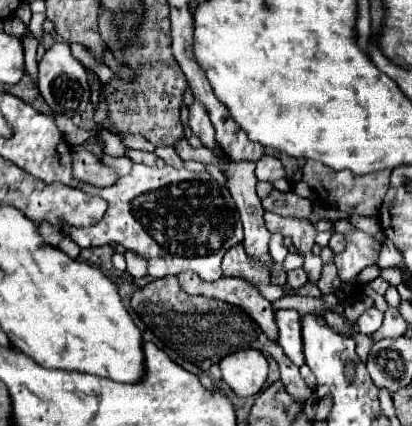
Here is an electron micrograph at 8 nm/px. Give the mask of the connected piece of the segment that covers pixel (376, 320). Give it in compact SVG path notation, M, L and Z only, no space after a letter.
M371 308L367 312L363 312L357 320L357 326L359 326L359 332L361 334L367 334L371 336L379 326L383 324L383 312L379 312L377 308Z

